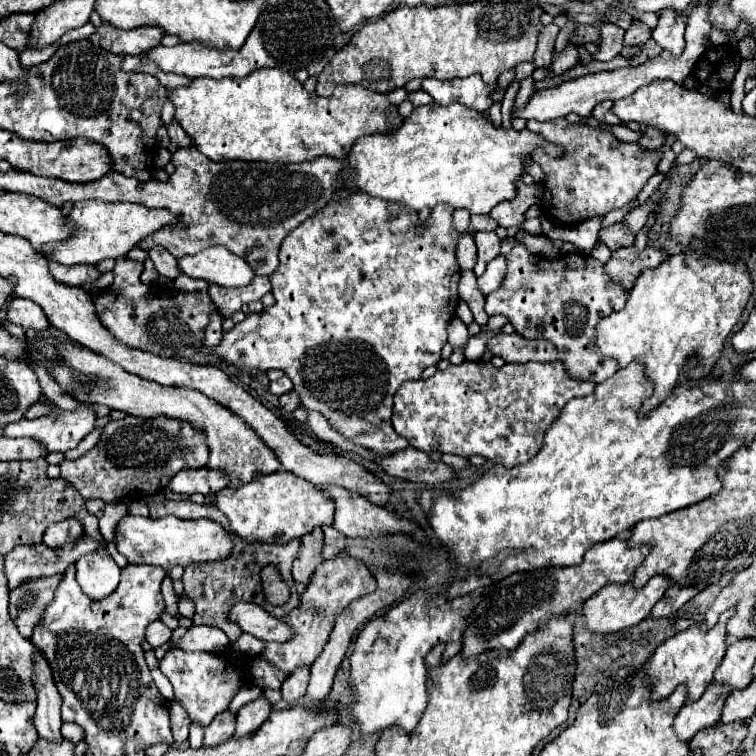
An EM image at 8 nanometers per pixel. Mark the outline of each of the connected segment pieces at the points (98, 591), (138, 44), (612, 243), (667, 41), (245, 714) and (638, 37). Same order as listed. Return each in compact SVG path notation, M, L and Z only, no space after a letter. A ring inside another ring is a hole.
M97 552L85 554L75 562L75 568L79 586L93 600L109 596L119 584L121 568L113 562L111 556L97 556Z
M103 24L89 40L97 46L107 48L109 52L117 56L135 56L143 54L149 48L155 48L161 44L161 38L165 36L165 30L159 26L143 26L135 30L119 30L115 26Z
M617 222L617 224L611 224L607 228L601 228L599 240L609 250L617 250L617 248L623 248L623 246L631 246L635 242L635 234L623 222Z
M665 8L665 12L659 14L659 22L653 30L653 38L657 40L657 44L663 50L669 50L673 56L681 56L683 48L685 48L685 20L681 14L677 14L677 10L673 8Z
M259 696L257 700L245 704L239 712L237 712L237 728L235 728L235 736L249 736L253 734L271 714L271 704L265 696Z
M633 18L629 30L625 32L625 44L629 42L629 46L635 46L635 44L641 46L641 44L645 44L649 38L651 38L651 28L649 28L645 22Z

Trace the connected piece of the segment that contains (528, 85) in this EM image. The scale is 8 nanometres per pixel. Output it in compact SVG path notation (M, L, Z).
M533 78L521 80L519 90L517 90L517 96L515 96L513 110L524 107L527 104L529 97L533 96L533 92L535 92L535 80L533 80Z

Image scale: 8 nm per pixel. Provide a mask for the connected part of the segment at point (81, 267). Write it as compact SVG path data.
M49 262L49 270L55 276L57 282L69 284L69 286L83 286L83 284L93 284L99 280L101 272L97 266L89 264L73 264L73 266L63 266L59 262Z

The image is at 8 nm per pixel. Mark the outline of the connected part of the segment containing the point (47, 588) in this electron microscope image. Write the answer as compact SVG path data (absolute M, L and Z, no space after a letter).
M63 572L37 580L27 580L19 588L11 590L9 614L11 620L17 624L19 632L27 634L27 638L33 634L33 628L41 622L41 612L45 612L45 608L53 602L53 592L61 578Z

